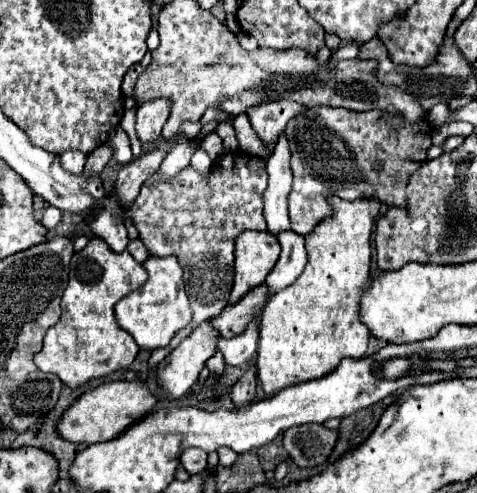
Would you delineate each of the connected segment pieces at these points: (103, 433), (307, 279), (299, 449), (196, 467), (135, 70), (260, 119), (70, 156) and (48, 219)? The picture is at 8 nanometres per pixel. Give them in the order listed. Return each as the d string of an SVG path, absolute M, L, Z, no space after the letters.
M118 380L118 382L106 382L94 390L88 390L82 394L64 414L64 418L58 424L58 434L74 444L86 442L108 442L120 436L120 432L126 432L136 420L142 420L146 412L150 412L158 404L158 398L148 390L148 386L140 380Z
M332 198L332 206L334 206L334 216L332 218L326 218L324 222L320 222L312 232L306 236L306 250L308 250L308 264L304 268L304 272L290 284L286 286L284 290L272 294L272 298L268 300L268 304L264 306L264 312L260 316L260 340L258 340L258 358L256 358L256 368L258 368L258 382L262 386L262 390L266 394L276 394L280 392L282 388L286 386L294 386L298 382L308 382L308 380L318 380L320 376L328 376L328 372L332 368L336 368L336 364L340 364L342 358L362 358L366 354L366 346L368 346L368 338L370 338L370 332L364 324L360 324L360 318L358 318L358 304L360 304L360 290L366 288L368 284L368 278L370 278L370 234L372 234L372 228L374 228L374 222L376 222L376 216L380 214L380 202L378 200L368 200L368 198L360 198L356 202L346 202L346 200L340 200L340 198Z
M322 424L296 426L284 432L284 448L300 468L312 468L330 456L338 442L338 430Z
M188 448L180 454L180 462L188 474L202 474L206 470L206 452L200 448Z
M146 54L144 58L142 58L142 62L138 62L136 66L132 66L128 72L126 72L126 76L124 76L124 82L122 82L122 92L124 92L124 96L134 96L134 84L136 84L136 80L138 80L138 76L142 74L142 70L150 64L150 54Z
M274 100L272 104L258 104L256 108L248 108L248 120L256 134L268 146L274 146L288 120L300 110L304 108L292 100Z
M66 150L60 154L60 162L66 170L70 172L82 172L86 163L87 156L78 150Z
M47 206L44 211L41 223L47 228L54 228L62 218L62 211L53 206Z

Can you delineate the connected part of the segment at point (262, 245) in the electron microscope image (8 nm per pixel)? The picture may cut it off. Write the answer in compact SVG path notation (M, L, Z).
M246 230L236 238L236 262L234 262L234 288L230 304L236 304L240 296L260 286L268 272L274 268L280 256L280 244L270 232Z

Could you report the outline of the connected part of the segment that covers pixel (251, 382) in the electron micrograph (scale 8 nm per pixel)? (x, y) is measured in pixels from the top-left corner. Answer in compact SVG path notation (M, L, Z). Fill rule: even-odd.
M252 364L248 368L248 372L232 386L230 396L234 400L234 406L236 408L242 408L242 406L248 406L252 402L254 394L256 394L256 368Z

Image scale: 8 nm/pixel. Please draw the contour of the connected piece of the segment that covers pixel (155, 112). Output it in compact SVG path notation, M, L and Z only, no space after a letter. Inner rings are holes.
M156 98L148 100L146 104L138 106L136 114L136 132L144 144L152 144L158 140L162 126L166 124L170 116L170 100L168 98Z

